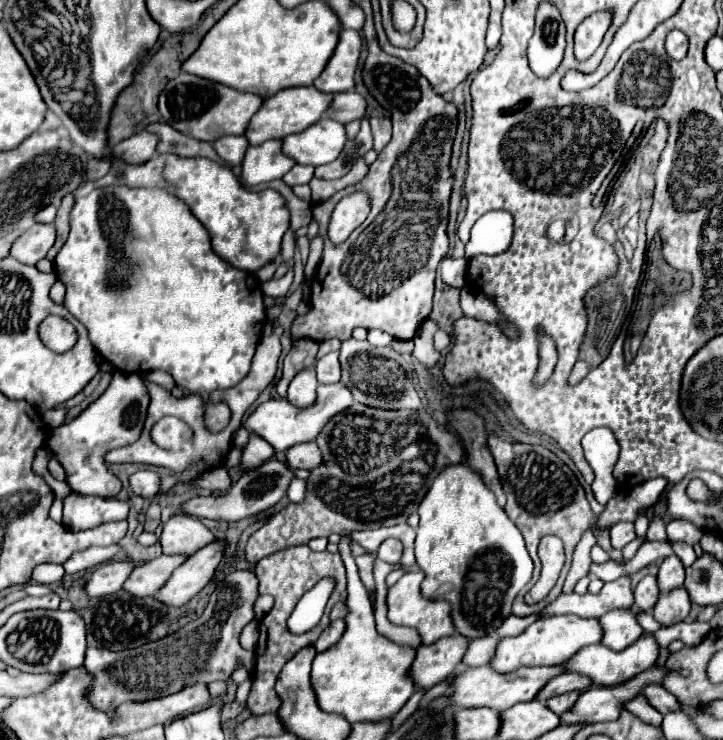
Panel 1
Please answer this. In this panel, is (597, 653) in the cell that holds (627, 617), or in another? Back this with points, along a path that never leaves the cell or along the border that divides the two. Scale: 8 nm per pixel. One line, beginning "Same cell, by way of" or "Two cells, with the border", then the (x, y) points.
Two cells, with the border (601, 643), (604, 643), (604, 646), (612, 650), (620, 651), (635, 644), (636, 640), (639, 640), (645, 633)

